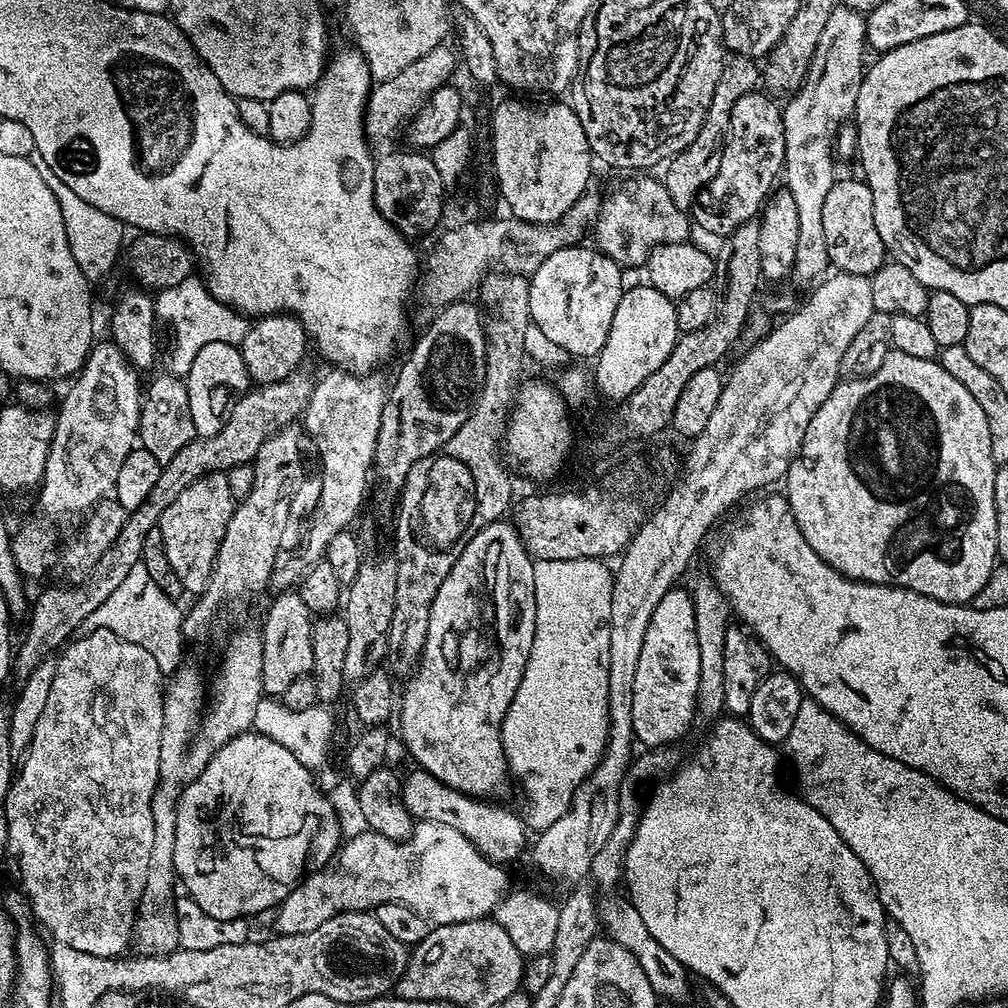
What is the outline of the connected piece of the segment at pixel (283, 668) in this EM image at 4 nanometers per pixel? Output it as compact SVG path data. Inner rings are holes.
M284 590L277 596L280 597L269 606L262 623L262 686L272 698L283 697L286 686L290 686L294 678L309 675L314 662L314 613L302 602L299 591Z

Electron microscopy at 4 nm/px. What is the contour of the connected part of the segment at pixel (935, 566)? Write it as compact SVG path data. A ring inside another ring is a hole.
M891 350L886 354L885 361L882 362L877 373L870 374L869 377L841 379L830 394L830 398L826 398L826 402L822 402L822 406L818 406L818 414L814 414L814 418L810 418L810 426L806 426L806 438L802 442L800 453L793 458L792 465L788 468L786 499L794 514L794 522L798 522L798 530L802 530L802 538L806 538L806 542L810 542L814 554L818 554L818 558L825 560L831 568L841 572L849 580L865 580L871 584L893 584L895 588L909 588L918 594L926 594L930 598L941 600L947 604L968 604L978 594L978 590L982 590L982 586L986 586L986 578L990 578L990 574L998 566L996 507L994 506L994 478L997 467L998 465L994 462L994 454L990 450L990 422L986 422L986 413L983 412L982 406L978 406L978 398L974 398L974 394L970 394L970 390L966 390L966 386L962 386L962 382L958 382L958 378L946 374L946 370L942 370L942 366L936 360L914 358L910 354Z

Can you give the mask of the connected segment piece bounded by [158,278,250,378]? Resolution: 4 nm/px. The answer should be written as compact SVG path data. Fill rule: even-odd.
M189 278L185 284L177 288L168 288L167 291L159 293L158 300L162 307L158 316L161 321L168 323L172 331L172 368L171 375L184 378L194 362L195 355L202 346L210 342L224 342L237 346L244 343L250 324L241 313L234 311L227 304L218 302L208 293L207 283L203 279Z

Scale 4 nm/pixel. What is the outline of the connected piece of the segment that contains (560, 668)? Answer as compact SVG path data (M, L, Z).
M603 559L537 560L533 566L537 603L534 642L514 702L510 702L510 710L506 710L506 718L500 724L508 772L516 775L517 782L524 787L528 799L526 824L532 830L543 830L566 814L577 786L598 766L608 741L610 598L614 572L604 564L607 563Z

